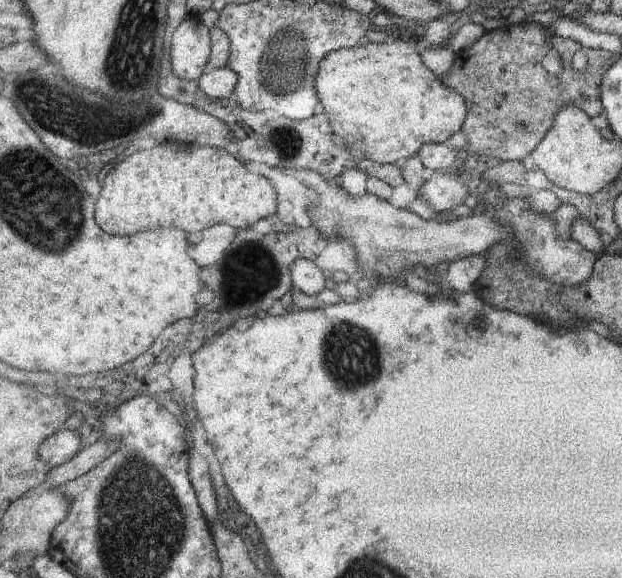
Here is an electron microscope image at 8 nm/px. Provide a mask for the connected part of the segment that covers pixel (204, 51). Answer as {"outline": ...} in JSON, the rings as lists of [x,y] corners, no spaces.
{"outline":[[[188,16],[175,30],[171,43],[171,62],[175,76],[198,81],[210,69],[212,38],[199,17]]]}

